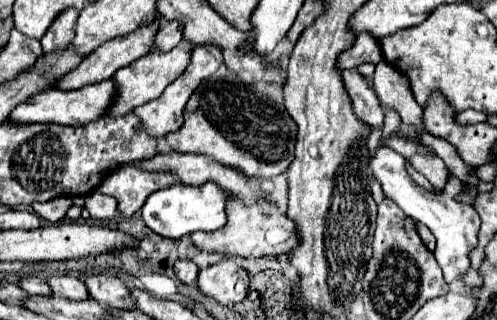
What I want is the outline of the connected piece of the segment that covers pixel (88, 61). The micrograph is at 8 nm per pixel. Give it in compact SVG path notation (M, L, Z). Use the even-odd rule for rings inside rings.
M150 24L150 28L138 28L138 32L132 32L128 36L118 36L118 38L114 38L114 40L98 46L90 56L86 56L82 60L80 66L76 66L72 72L68 72L66 76L62 76L56 82L56 88L60 88L60 90L76 90L76 88L82 88L82 86L88 86L88 84L96 84L96 82L108 80L118 68L124 68L130 62L134 62L140 56L144 56L144 54L150 52L150 40L154 40L154 32L156 30L158 30L158 24Z

